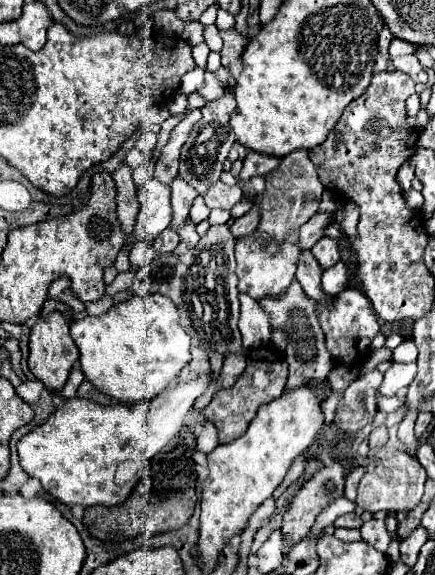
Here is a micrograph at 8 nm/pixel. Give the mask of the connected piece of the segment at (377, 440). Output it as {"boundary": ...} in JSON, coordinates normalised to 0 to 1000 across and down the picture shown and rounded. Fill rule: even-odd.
{"boundary":[[[862,744],[848,758],[848,776],[853,779],[867,779],[867,776],[885,776],[890,772],[890,762],[894,762],[894,751],[890,744]]]}

